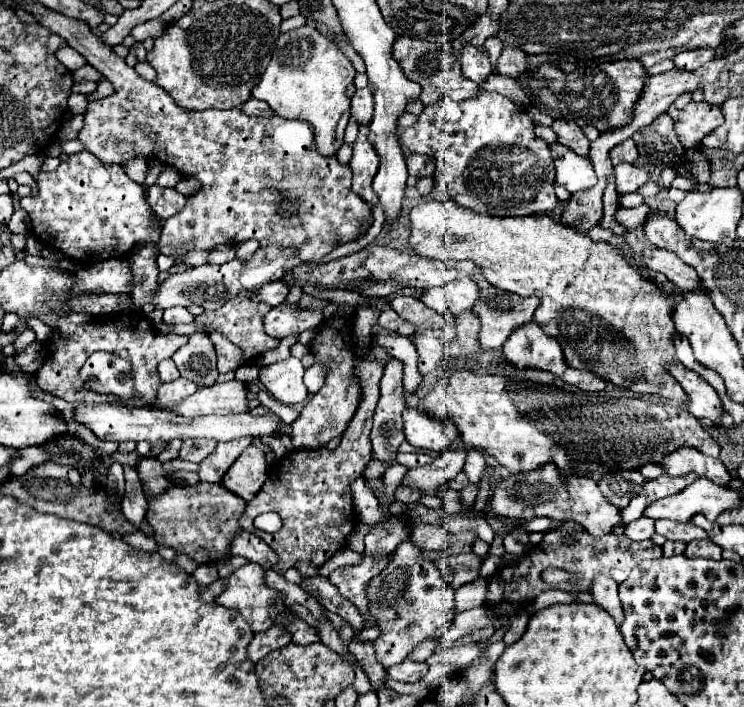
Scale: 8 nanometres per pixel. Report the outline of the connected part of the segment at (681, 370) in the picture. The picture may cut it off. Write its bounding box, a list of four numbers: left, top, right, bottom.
[666,362,724,422]

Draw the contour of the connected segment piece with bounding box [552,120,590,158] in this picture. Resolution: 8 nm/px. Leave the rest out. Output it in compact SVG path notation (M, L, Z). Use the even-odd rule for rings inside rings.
M554 120L552 130L558 134L558 142L560 142L560 144L564 144L566 148L574 150L576 154L588 158L590 142L588 142L586 136L582 134L580 126L576 126L576 124L568 122L568 120Z

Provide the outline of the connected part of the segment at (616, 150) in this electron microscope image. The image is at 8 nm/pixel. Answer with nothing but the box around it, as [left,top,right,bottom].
[610,138,638,166]

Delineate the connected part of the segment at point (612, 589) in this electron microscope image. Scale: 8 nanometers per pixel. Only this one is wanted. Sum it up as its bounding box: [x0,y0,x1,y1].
[590,576,624,626]

